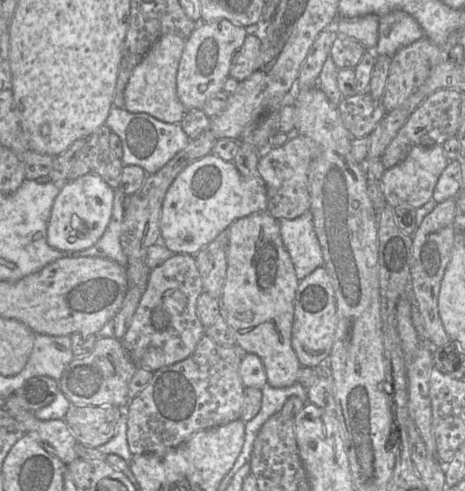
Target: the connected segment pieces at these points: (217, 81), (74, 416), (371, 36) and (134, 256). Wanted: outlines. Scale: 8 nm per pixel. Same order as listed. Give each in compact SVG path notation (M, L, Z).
M227 19L197 24L185 41L176 76L177 96L186 110L201 109L207 99L222 90L229 77L232 58L246 36L243 26L235 25Z
M71 404L64 421L78 443L98 448L115 435L118 421L124 410L125 408L115 405L77 406Z
M375 14L355 18L337 17L333 30L337 35L357 40L366 50L375 51L378 43L379 17Z
M210 129L203 131L196 139L189 141L187 146L179 151L164 167L154 174L147 175L142 187L125 197L124 216L120 234L120 244L127 258L126 277L127 290L120 309L113 317L114 337L122 340L125 336L132 318L136 312L138 304L147 288L151 269L146 265L148 249L160 242L160 215L163 200L170 185L177 175L192 162L211 154L216 138Z

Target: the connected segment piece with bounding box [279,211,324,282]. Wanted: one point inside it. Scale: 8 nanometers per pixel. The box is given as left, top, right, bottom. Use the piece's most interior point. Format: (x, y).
(298, 236)

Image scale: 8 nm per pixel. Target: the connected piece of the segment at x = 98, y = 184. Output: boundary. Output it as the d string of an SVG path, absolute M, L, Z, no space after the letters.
M85 174L61 185L47 227L47 243L63 252L77 252L92 247L102 237L112 216L114 189L99 175Z

